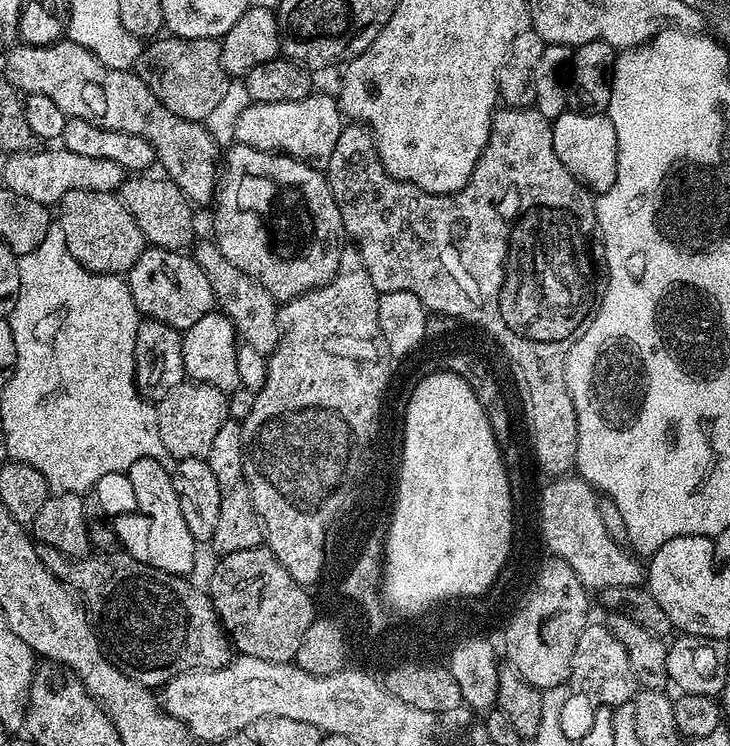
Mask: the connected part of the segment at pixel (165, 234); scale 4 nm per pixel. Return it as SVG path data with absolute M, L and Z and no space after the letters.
M132 174L125 179L124 183L118 189L120 201L126 206L126 210L130 210L130 214L134 218L134 222L138 222L138 230L142 230L145 241L149 245L158 248L169 248L171 252L179 252L187 249L187 244L193 243L192 231L195 230L196 224L192 221L193 205L190 203L184 191L178 187L173 180L152 176L153 174Z

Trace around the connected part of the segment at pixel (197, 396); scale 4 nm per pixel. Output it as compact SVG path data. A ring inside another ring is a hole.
M182 382L170 389L156 404L158 414L158 434L166 450L177 460L207 457L210 442L214 442L218 430L229 420L228 396L219 388L209 384Z

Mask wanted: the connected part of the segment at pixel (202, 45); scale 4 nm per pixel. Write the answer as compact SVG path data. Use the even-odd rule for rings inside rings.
M174 35L164 39L153 39L149 43L152 45L141 51L135 71L170 114L197 122L207 121L207 116L214 115L216 107L223 102L230 83L228 72L222 66L220 40L181 40Z

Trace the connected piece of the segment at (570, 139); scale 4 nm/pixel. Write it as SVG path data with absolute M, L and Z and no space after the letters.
M565 110L552 121L554 134L554 154L562 161L562 166L570 170L585 188L596 194L603 194L614 186L618 166L618 138L607 114L597 114L587 110Z

